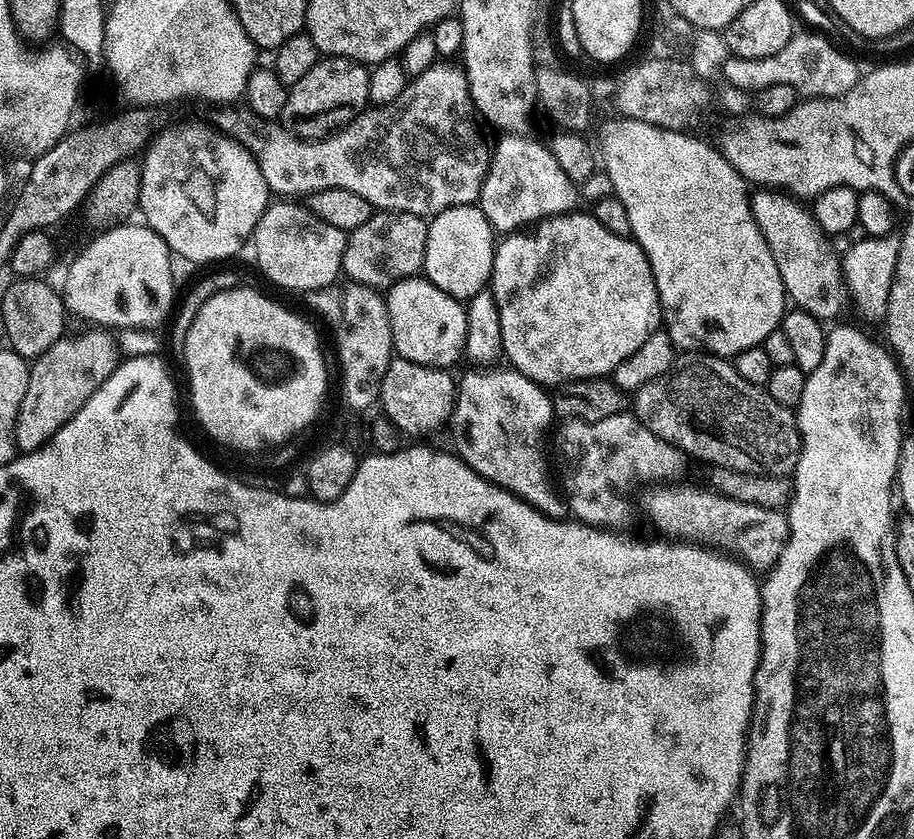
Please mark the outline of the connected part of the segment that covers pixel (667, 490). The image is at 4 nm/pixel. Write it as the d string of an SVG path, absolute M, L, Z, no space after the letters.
M656 486L651 489L652 493L648 496L648 512L653 520L656 523L658 529L665 532L665 537L675 538L680 542L687 542L690 544L694 544L697 546L703 546L709 550L719 550L721 553L727 554L729 557L735 558L741 564L744 565L745 568L751 570L756 574L767 574L771 568L775 568L776 563L778 562L778 558L784 552L784 547L786 546L786 542L788 541L788 537L790 535L790 520L787 515L783 511L775 512L774 510L766 510L762 506L750 506L746 502L738 502L734 498L726 498L725 496L721 496L719 492L715 490L707 490L706 492L702 488L672 488L676 486Z

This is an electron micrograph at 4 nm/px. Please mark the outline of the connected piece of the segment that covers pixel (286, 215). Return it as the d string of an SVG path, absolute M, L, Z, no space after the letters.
M272 202L269 203L268 209L262 214L262 218L258 218L258 222L256 223L256 228L252 231L252 235L250 237L250 248L252 244L252 248L256 251L256 264L260 267L260 272L265 276L266 279L269 280L272 284L277 284L280 288L289 288L292 292L316 292L319 293L321 290L325 288L331 288L337 282L336 279L341 279L342 269L344 266L344 251L346 250L346 242L348 241L348 237L342 230L338 230L338 226L330 226L326 222L322 222L318 217L312 215L311 212L305 210L303 207L300 208L296 202Z

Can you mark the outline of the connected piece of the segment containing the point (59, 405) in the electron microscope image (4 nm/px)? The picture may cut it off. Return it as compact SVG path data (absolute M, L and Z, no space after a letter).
M108 330L92 331L96 332L80 332L77 336L65 334L50 346L50 350L31 361L26 398L22 398L16 419L16 446L21 453L41 448L62 426L66 426L66 422L82 410L94 390L98 390L98 386L102 386L121 363L117 337L112 337L113 333Z

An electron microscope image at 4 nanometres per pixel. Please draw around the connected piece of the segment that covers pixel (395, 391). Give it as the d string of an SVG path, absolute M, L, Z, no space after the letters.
M393 358L386 374L380 383L380 398L378 401L383 415L388 417L394 426L405 437L428 436L440 427L447 425L452 418L456 405L457 377L451 371L443 368L422 366L418 362Z

